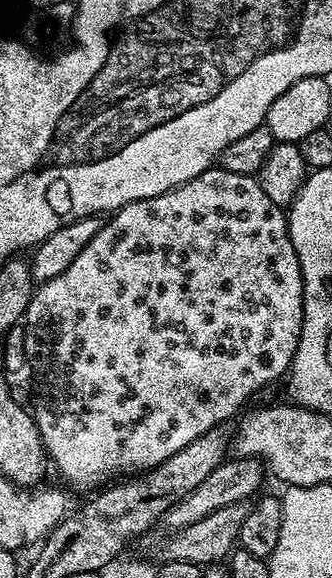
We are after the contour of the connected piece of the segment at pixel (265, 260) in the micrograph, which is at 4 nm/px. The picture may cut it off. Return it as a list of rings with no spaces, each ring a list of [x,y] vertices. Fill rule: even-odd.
[[[210,167],[170,193],[118,209],[102,224],[99,235],[95,235],[95,239],[75,255],[75,263],[71,263],[63,275],[55,275],[55,279],[36,286],[29,310],[23,318],[25,357],[33,372],[31,412],[52,468],[54,465],[61,472],[62,479],[70,481],[75,488],[97,491],[122,475],[137,475],[156,469],[171,459],[171,455],[183,451],[187,443],[224,426],[228,417],[236,418],[242,412],[240,409],[244,407],[245,400],[256,389],[263,388],[268,381],[277,381],[280,377],[282,380],[288,374],[305,322],[304,290],[305,280],[301,277],[297,248],[291,243],[286,210],[271,201],[256,176],[235,175],[220,167]]]

